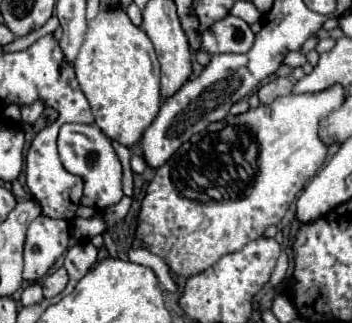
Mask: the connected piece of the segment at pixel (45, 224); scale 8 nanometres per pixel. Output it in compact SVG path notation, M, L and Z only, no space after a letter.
M39 216L29 224L25 240L23 278L35 282L61 258L69 244L69 226L65 220Z

